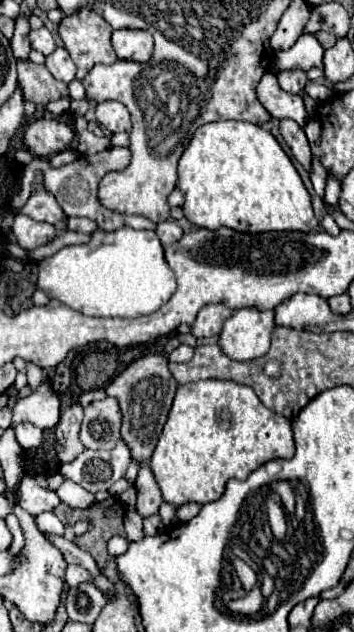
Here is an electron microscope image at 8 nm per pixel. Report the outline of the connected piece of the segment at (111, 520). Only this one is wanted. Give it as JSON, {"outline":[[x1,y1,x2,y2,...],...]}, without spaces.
{"outline":[[107,498,103,502,95,502,91,508,81,512,83,520,87,520,89,530,83,536,75,538,75,544,89,552,101,574,109,580,121,580,119,572,117,572,117,564,115,558,107,552,107,542,113,536,123,536,123,516,125,516,125,508,123,502,119,498]]}

